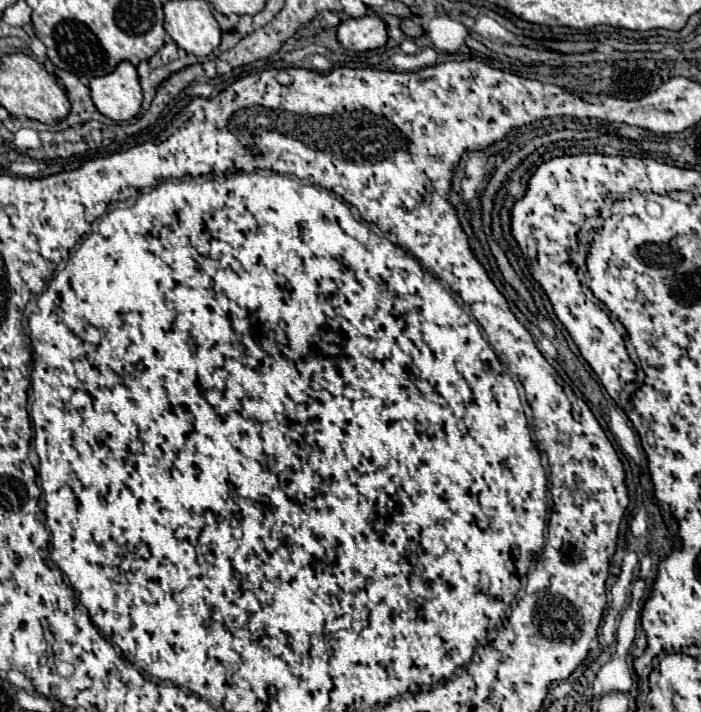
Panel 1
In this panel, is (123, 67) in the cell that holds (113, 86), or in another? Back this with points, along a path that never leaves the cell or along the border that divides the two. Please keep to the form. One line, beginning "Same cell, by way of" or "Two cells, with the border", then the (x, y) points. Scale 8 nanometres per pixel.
Same cell, by way of (123, 80)

